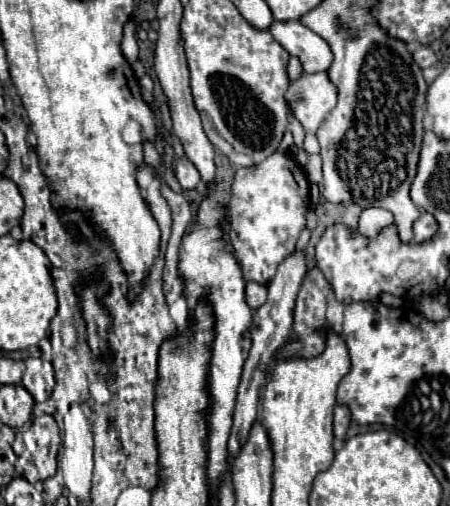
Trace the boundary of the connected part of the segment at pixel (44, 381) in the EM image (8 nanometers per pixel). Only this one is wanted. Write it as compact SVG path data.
M29 358L25 361L22 386L33 394L37 402L47 400L51 395L55 381L55 373L52 364L41 358Z

